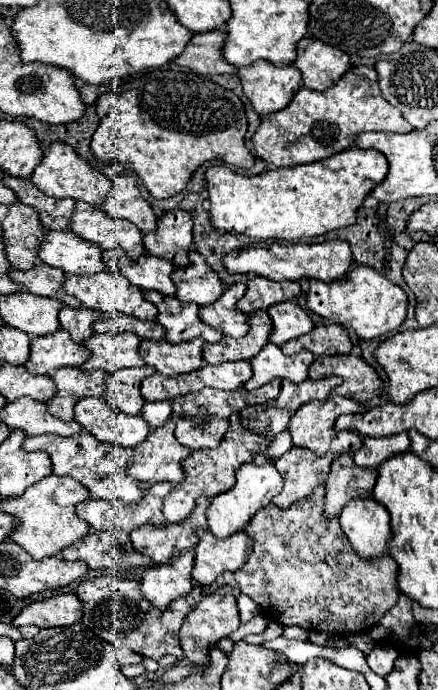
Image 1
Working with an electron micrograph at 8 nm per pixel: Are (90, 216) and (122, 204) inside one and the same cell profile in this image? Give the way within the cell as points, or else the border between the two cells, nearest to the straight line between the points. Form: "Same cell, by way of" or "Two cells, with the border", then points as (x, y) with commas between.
Two cells, with the border (104, 210), (113, 219), (125, 219), (130, 221), (130, 223), (133, 223), (136, 227), (138, 227), (140, 231), (142, 231), (143, 235)

